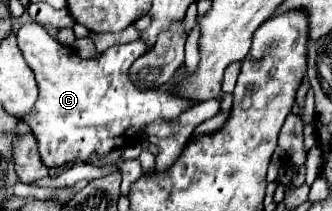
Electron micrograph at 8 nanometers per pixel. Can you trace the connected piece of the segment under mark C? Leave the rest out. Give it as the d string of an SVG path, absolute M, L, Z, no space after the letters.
M34 21L24 23L18 29L16 39L18 49L24 53L26 63L36 75L40 91L32 113L24 117L24 121L32 127L40 157L48 167L64 165L68 161L90 163L94 155L102 157L112 149L122 149L126 141L136 141L154 121L176 121L192 107L190 99L176 95L172 89L186 75L184 65L178 67L168 83L156 87L154 93L136 89L130 78L124 75L136 57L148 53L144 39L114 45L92 59L82 59L72 51L72 47L56 43L48 31Z

